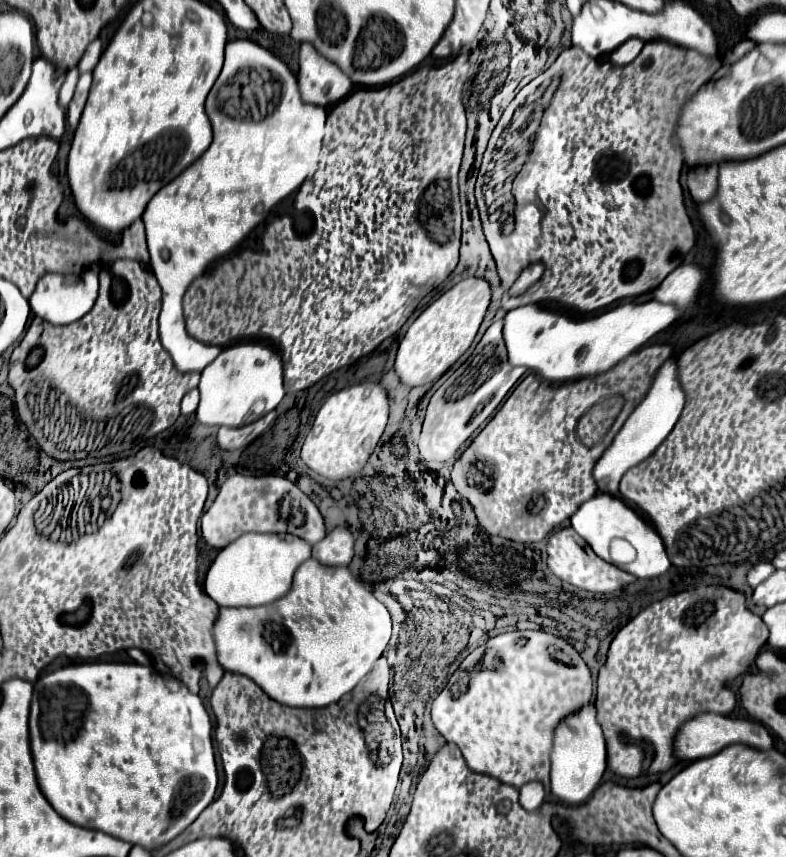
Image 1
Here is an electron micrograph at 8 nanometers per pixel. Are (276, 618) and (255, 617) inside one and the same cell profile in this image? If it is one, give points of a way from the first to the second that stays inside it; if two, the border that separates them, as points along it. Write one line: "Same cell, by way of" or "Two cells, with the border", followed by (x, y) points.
Same cell, by way of (265, 617)

